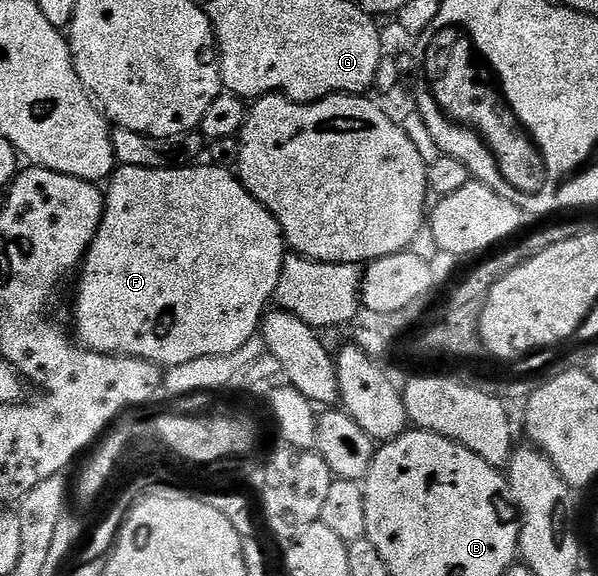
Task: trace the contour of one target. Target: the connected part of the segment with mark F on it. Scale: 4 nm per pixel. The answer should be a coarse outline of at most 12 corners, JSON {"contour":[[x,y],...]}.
{"contour":[[119,166],[87,351],[169,369],[259,334],[286,238],[233,170]]}

